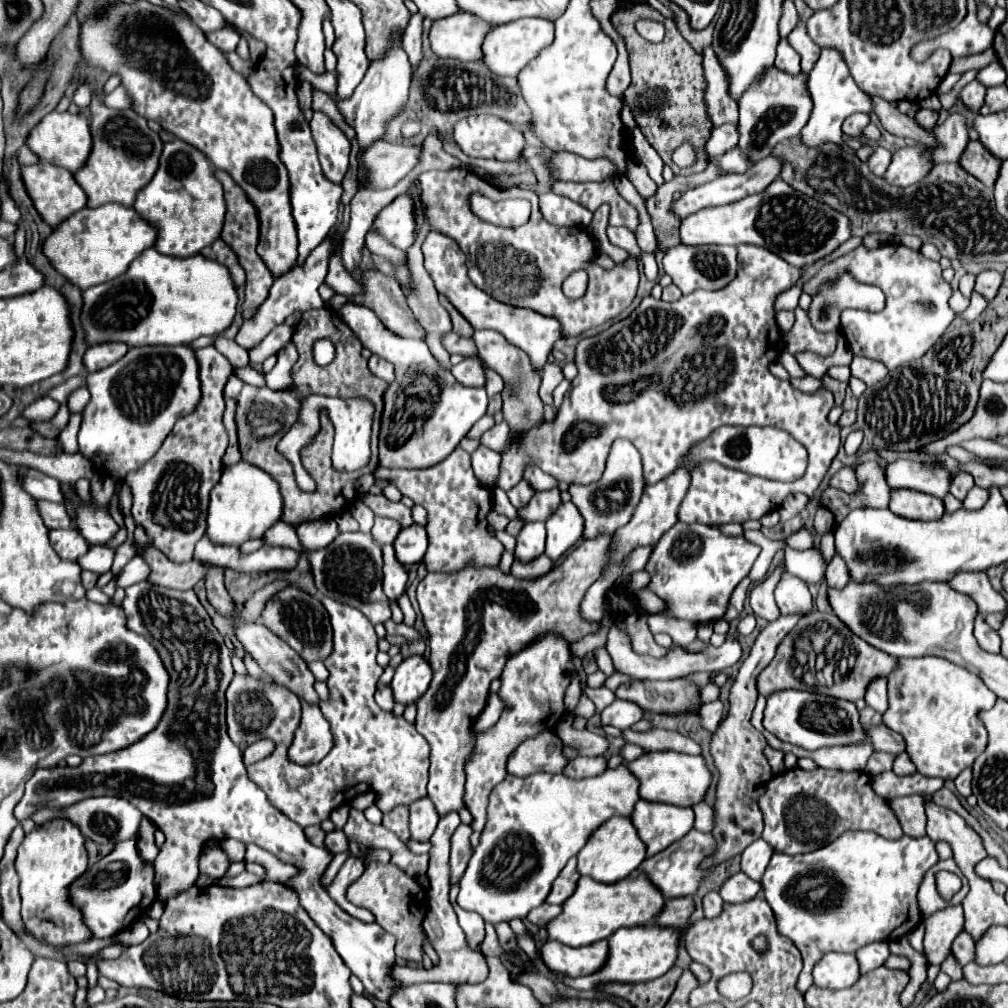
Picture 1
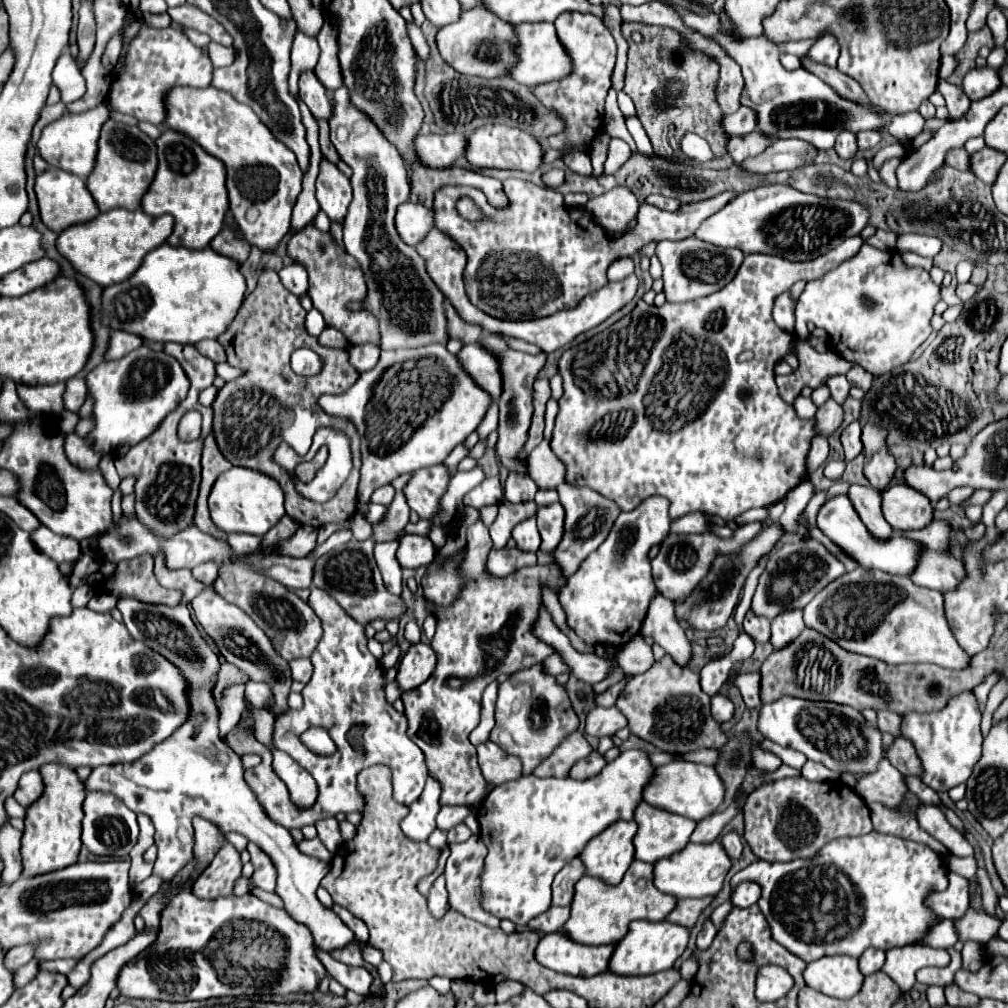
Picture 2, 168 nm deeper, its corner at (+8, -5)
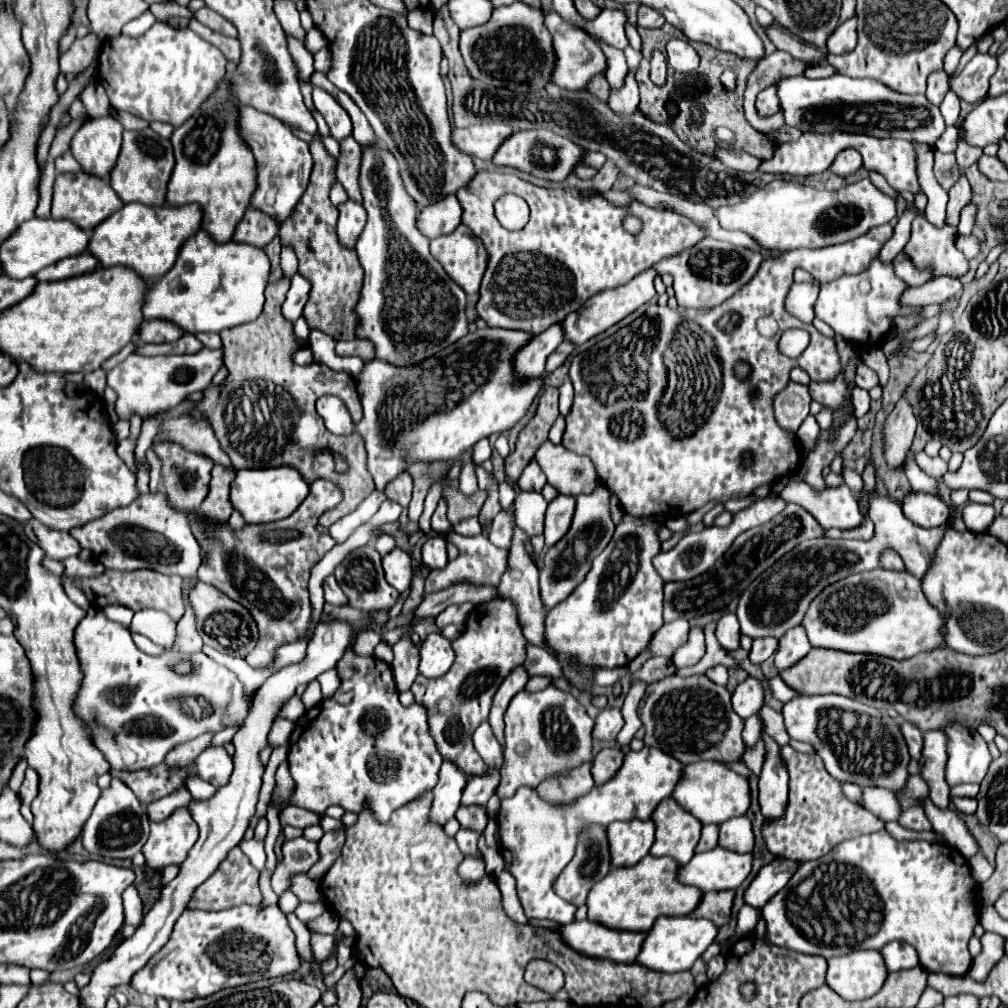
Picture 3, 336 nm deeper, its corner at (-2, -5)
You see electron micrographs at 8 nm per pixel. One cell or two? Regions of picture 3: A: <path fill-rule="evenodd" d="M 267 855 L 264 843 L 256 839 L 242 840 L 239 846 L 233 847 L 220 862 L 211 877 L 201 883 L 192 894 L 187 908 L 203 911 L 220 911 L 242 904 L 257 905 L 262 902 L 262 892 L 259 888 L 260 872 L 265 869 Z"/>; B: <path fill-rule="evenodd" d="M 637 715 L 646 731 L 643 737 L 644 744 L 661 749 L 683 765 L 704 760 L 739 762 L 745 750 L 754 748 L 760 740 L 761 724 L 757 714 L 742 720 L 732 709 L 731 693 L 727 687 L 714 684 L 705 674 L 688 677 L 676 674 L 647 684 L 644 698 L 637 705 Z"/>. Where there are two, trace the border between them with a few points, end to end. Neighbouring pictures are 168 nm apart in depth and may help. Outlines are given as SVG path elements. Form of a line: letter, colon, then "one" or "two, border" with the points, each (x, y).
A: two, border (239, 846), (249, 862), (259, 872)
B: two, border (745, 720), (741, 730), (741, 738), (745, 749)

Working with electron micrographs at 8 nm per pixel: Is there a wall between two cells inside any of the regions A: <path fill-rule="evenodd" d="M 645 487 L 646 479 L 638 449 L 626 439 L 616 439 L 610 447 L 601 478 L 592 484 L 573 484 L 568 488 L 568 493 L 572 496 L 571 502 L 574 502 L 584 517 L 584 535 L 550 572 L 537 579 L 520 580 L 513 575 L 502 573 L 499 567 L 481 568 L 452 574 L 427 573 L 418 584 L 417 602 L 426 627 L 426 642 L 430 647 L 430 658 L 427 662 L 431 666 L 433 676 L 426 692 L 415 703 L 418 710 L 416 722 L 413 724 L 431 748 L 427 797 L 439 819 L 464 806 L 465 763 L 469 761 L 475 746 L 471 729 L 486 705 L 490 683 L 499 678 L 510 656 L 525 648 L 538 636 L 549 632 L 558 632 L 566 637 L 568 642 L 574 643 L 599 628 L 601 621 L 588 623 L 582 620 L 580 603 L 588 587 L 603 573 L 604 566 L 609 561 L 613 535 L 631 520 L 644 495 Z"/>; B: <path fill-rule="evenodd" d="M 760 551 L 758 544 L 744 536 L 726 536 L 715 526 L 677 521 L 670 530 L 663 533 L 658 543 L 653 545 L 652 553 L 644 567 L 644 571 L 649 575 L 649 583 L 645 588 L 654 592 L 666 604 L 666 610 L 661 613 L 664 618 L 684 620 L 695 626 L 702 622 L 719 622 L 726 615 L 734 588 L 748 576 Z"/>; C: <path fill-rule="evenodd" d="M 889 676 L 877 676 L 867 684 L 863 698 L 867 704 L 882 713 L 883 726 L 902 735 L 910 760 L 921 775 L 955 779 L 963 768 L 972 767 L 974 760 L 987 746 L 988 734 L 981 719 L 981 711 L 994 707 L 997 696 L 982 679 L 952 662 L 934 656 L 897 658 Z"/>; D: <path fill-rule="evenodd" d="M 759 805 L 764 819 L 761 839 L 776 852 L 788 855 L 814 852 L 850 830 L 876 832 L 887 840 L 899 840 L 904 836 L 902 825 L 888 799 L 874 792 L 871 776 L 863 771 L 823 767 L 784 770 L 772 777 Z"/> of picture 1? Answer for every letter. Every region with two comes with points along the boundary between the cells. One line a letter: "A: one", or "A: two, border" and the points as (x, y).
A: two, border (613, 534), (599, 534), (593, 538), (583, 539)
B: one
C: two, border (887, 677), (887, 703), (883, 713)
D: one

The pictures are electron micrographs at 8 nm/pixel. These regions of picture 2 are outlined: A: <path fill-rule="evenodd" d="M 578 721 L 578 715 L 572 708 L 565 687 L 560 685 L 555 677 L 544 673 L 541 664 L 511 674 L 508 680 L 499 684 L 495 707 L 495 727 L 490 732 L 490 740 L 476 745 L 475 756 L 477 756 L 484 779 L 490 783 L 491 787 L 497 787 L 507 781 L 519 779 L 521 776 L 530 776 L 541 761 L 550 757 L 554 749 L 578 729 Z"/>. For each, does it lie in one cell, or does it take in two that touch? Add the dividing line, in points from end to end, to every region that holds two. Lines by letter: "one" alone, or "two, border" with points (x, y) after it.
A: two, border (490, 740), (495, 742), (505, 752), (512, 754), (520, 762), (522, 775)

